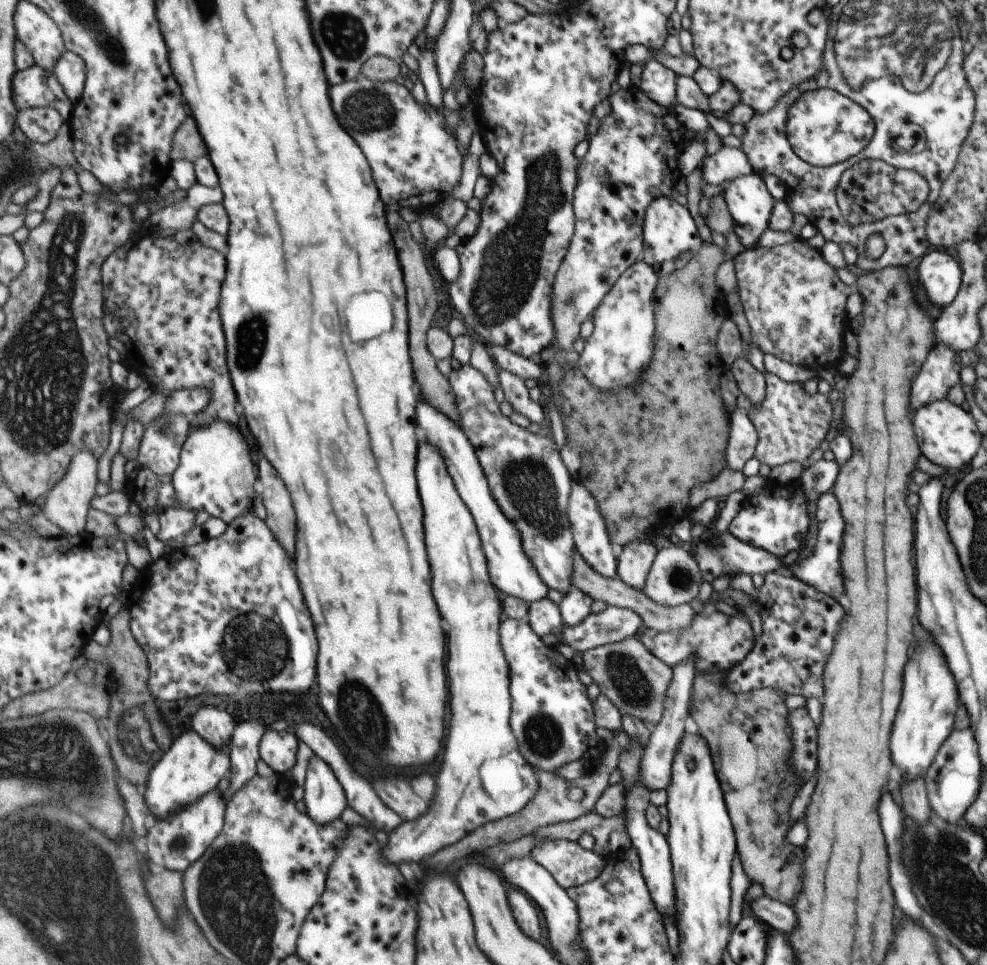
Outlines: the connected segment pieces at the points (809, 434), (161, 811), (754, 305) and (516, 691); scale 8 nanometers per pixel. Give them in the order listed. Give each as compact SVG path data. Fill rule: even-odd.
M765 374L765 398L757 404L757 406L751 406L749 412L745 412L751 420L751 424L755 426L757 430L757 448L755 448L755 458L761 462L761 466L765 468L765 472L769 472L771 468L777 468L777 466L783 466L783 464L791 464L791 462L797 462L801 464L805 458L811 456L813 450L817 450L819 442L825 438L827 430L829 430L829 422L831 422L831 406L829 400L827 400L827 394L807 394L805 388L803 388L803 382L785 382L781 378L777 378L775 374Z
M191 730L175 740L169 752L161 756L161 762L151 772L151 778L147 782L147 804L153 810L153 816L159 820L165 820L169 816L175 816L177 812L183 812L187 806L197 804L207 796L209 792L217 790L219 782L223 778L229 778L233 772L233 746L217 748L211 744L203 734Z
M799 238L795 240L795 242L787 242L787 244L783 244L783 246L775 246L775 248L757 248L757 246L753 246L751 250L745 250L745 252L741 252L737 258L733 258L733 262L735 262L735 276L737 276L737 286L739 286L739 300L741 300L741 306L743 306L743 312L745 312L745 320L749 322L749 328L751 328L751 338L753 338L753 344L763 352L763 354L773 354L773 356L779 356L781 360L785 360L785 362L791 362L789 360L789 334L791 336L795 336L795 338L809 338L809 344L805 344L805 340L803 340L803 346L799 346L799 342L801 340L795 340L793 342L793 358L795 358L795 362L797 362L797 358L799 358L799 362L801 362L801 366L813 366L813 364L821 364L821 366L835 366L835 362L839 360L839 356L841 356L841 330L843 330L843 304L845 304L845 296L851 296L851 292L855 290L855 288L847 288L843 282L841 282L841 278L837 276L837 270L835 268L831 268L831 266L827 266L825 264L825 260L821 258L821 254L815 250L815 248L811 248L809 244L803 244L803 242L799 242Z
M513 618L501 624L501 646L509 660L509 726L521 758L539 768L539 772L551 774L567 762L581 760L587 752L583 738L597 740L597 736L593 734L591 698L585 694L587 686L577 680L575 664L565 660L555 648L545 646L527 622Z

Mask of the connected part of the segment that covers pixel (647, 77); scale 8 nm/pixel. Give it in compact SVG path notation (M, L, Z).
M649 60L645 64L639 88L645 92L645 96L649 96L649 100L653 100L663 108L673 110L677 104L675 72L665 64L661 64L659 60Z

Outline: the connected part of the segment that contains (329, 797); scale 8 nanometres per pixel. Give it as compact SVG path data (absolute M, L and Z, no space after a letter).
M313 756L309 760L307 780L303 788L307 814L321 826L337 822L349 806L345 786L337 780L333 768L323 758Z

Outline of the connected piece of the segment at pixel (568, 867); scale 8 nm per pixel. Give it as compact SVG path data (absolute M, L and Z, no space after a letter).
M547 840L531 850L531 858L547 868L563 890L569 886L583 886L597 880L605 870L599 854L583 850L577 842Z

